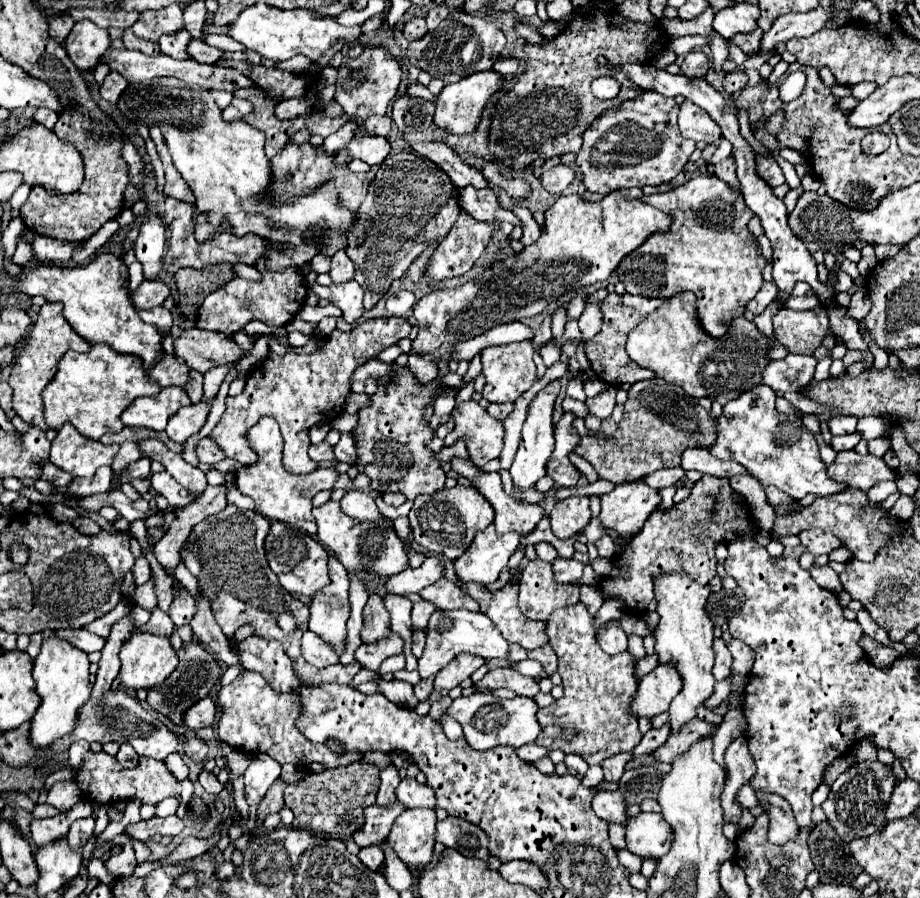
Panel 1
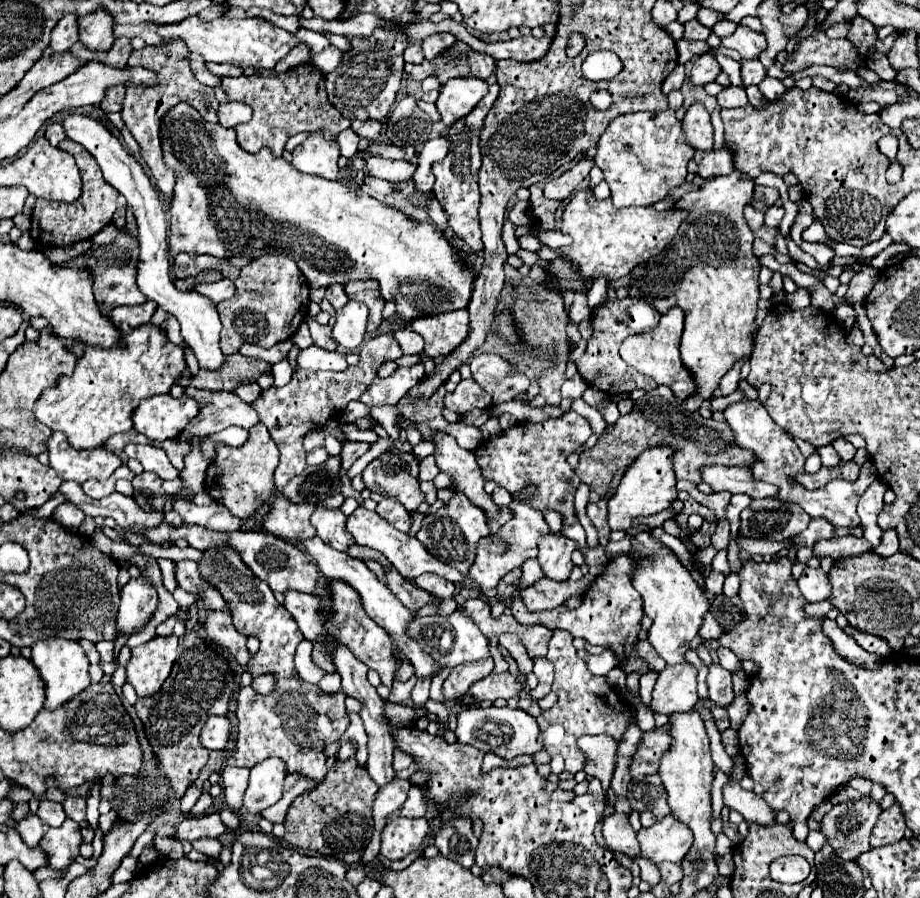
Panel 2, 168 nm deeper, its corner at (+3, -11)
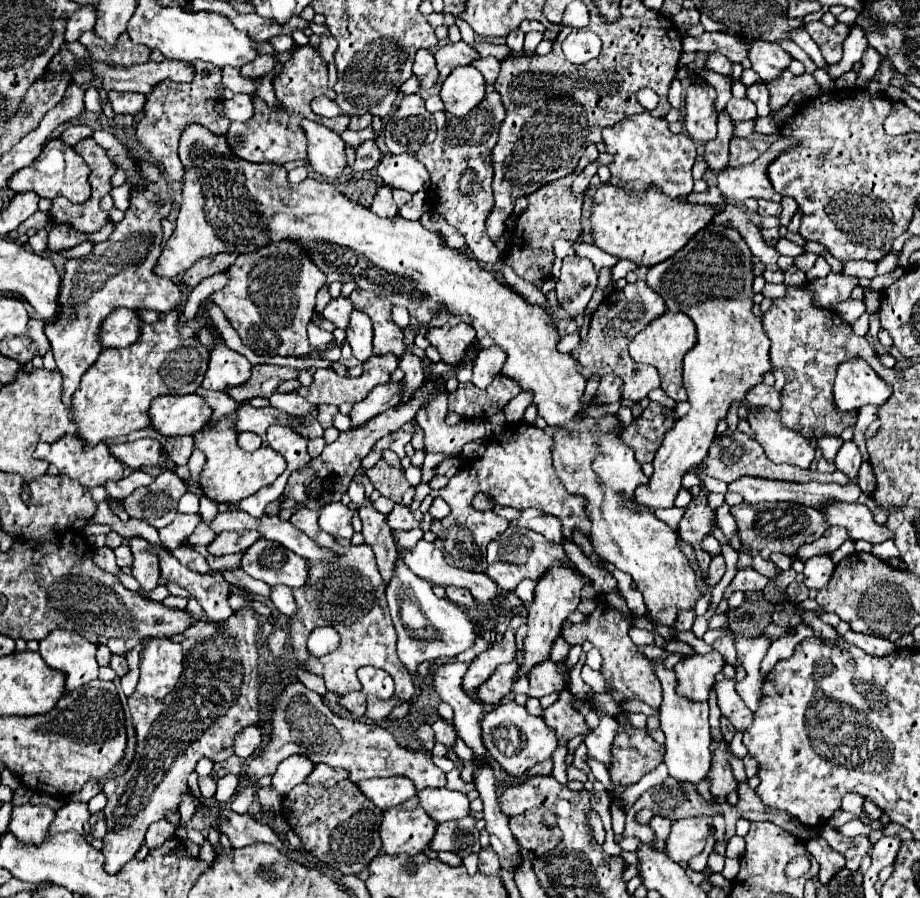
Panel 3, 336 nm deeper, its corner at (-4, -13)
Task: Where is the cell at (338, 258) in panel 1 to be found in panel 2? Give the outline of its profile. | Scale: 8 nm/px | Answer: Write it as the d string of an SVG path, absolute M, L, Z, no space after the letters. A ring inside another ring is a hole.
M331 285L329 289L327 289L327 299L329 299L329 303L335 307L335 309L341 309L347 301L349 301L349 297L345 295L345 289L343 289L343 285Z

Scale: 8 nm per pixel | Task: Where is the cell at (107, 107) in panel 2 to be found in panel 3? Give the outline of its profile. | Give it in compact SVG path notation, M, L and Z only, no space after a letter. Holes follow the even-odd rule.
M110 91L108 99L112 103L114 113L130 113L130 115L136 115L146 103L146 95L142 95L142 93L116 93L116 91Z

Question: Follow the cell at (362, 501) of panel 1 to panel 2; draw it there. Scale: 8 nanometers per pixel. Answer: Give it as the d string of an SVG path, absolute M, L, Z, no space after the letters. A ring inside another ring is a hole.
M357 507L349 517L347 517L347 531L355 537L357 545L367 545L373 547L377 551L381 551L383 555L387 555L387 559L393 563L393 567L405 577L405 579L415 579L421 573L435 573L439 577L449 579L451 583L461 583L465 579L465 575L461 575L457 569L445 565L443 561L435 559L433 555L429 555L425 551L425 547L415 539L415 537L407 537L405 533L397 531L391 527L391 523L387 523L383 517L379 517L375 511L369 511L365 507Z

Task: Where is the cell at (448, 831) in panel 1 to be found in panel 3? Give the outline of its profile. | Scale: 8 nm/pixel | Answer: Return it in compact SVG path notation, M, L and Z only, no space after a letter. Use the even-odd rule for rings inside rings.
M464 817L456 821L446 821L436 825L436 835L428 845L434 853L452 851L458 857L468 857L470 853L480 851L480 833L476 829L474 817Z

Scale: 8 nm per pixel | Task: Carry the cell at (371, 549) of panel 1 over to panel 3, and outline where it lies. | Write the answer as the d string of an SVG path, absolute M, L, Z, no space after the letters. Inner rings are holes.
M340 501L332 505L324 505L324 509L320 509L320 527L330 535L350 539L354 533L350 521L352 521L352 511Z

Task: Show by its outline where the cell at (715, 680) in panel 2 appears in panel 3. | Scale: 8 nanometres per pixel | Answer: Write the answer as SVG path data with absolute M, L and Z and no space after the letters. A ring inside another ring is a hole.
M726 679L716 683L716 695L718 695L718 707L722 715L734 725L736 731L746 731L754 721L754 713L738 697L734 689L734 681Z

